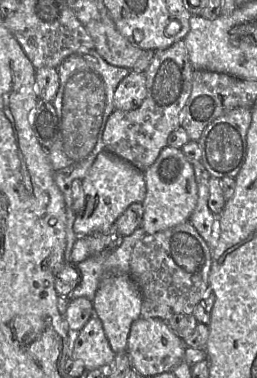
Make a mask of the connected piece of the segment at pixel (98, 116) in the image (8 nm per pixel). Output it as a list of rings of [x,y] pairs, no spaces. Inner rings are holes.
[[[95,49],[83,50],[68,56],[59,66],[59,89],[52,104],[60,122],[60,136],[47,150],[53,169],[54,180],[62,192],[66,204],[65,262],[70,263],[71,252],[77,235],[73,224],[76,213],[72,209],[72,182],[83,180],[96,156],[105,150],[103,131],[108,117],[114,111],[114,92],[130,70],[107,63]]]

